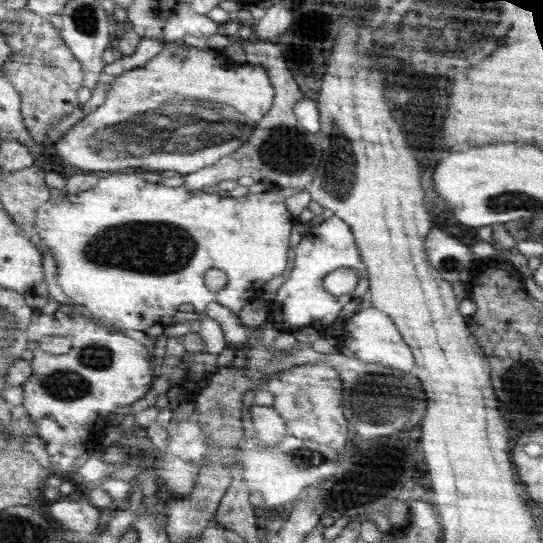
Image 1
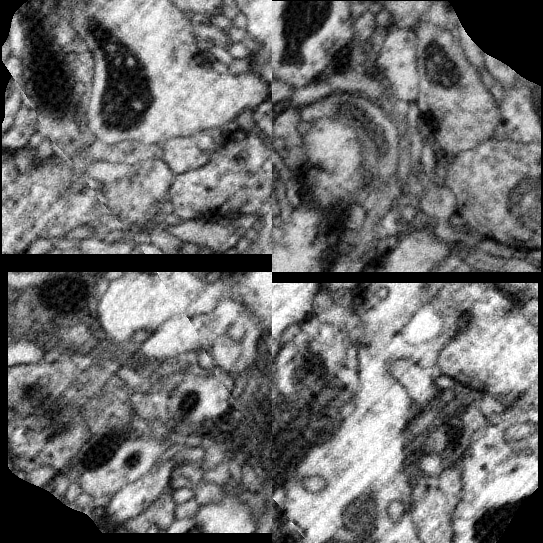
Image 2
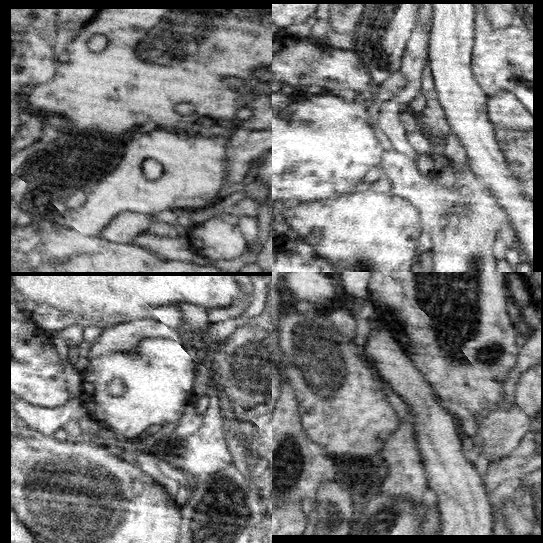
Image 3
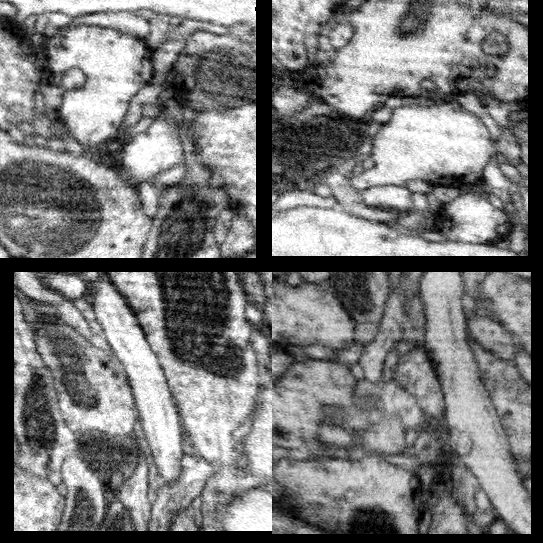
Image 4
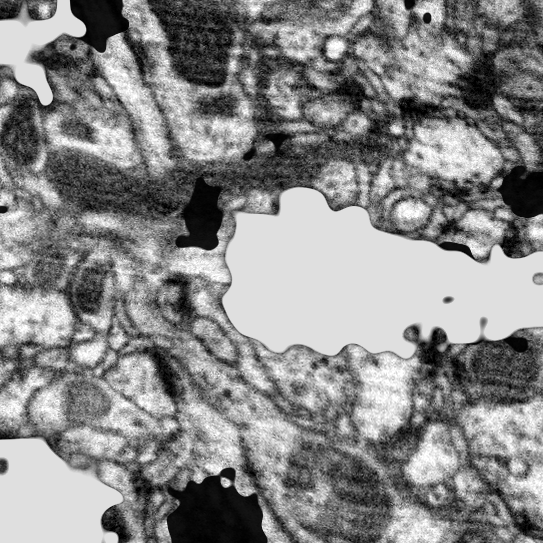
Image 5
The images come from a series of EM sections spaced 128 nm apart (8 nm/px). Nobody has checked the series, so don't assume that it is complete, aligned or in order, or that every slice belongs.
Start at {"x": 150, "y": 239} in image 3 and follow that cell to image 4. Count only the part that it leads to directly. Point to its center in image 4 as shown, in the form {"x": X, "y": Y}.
{"x": 349, "y": 198}

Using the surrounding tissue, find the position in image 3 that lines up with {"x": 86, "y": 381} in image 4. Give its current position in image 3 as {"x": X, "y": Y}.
{"x": 336, "y": 397}

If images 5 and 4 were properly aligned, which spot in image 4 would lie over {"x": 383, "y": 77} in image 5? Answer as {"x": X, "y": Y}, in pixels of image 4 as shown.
{"x": 359, "y": 66}

